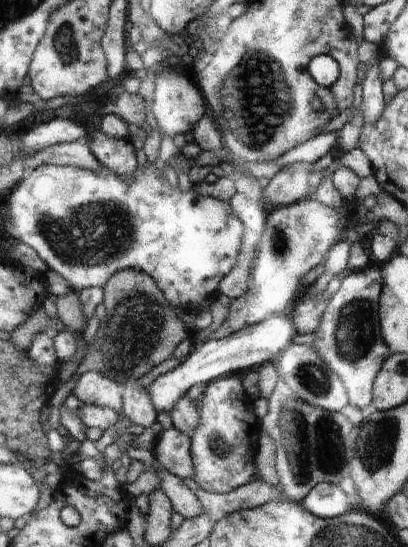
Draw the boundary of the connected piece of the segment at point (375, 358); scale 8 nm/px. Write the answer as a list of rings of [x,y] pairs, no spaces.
[[[364,268],[360,272],[348,274],[341,282],[339,290],[330,298],[317,328],[315,342],[322,360],[329,365],[349,393],[349,404],[364,409],[373,400],[373,383],[380,374],[385,360],[392,354],[389,345],[381,335],[380,302],[384,286],[384,276],[378,268]]]

